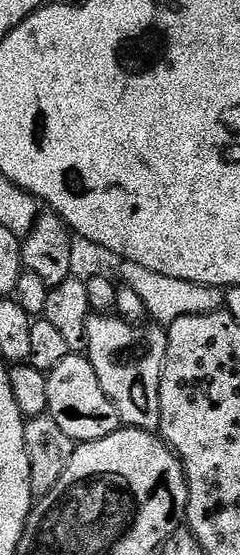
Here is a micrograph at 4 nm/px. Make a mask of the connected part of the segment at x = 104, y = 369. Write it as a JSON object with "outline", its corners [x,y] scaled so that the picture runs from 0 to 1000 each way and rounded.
{"outline":[[[392,564],[367,578],[358,607],[354,638],[383,665],[400,665],[400,679],[417,679],[433,708],[483,730],[496,757],[529,769],[654,778],[692,596],[658,586],[538,582],[475,564]]]}

